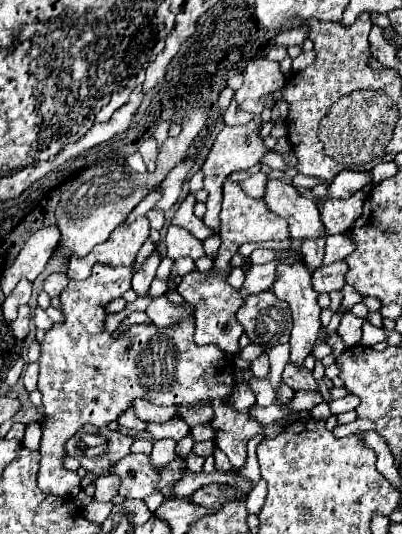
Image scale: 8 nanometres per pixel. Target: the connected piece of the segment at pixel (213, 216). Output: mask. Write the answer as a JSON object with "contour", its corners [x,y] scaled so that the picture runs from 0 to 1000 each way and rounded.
{"contour":[[[634,227],[614,230],[614,234],[585,234],[585,238],[555,238],[500,313],[507,326],[507,352],[520,360],[512,376],[512,399],[505,414],[535,438],[545,436],[547,416],[545,397],[550,393],[550,350],[560,343],[560,335],[580,324],[580,320],[609,320],[624,316],[629,309],[644,309],[654,290],[674,283],[654,272],[649,257],[644,257],[644,234]]]}

